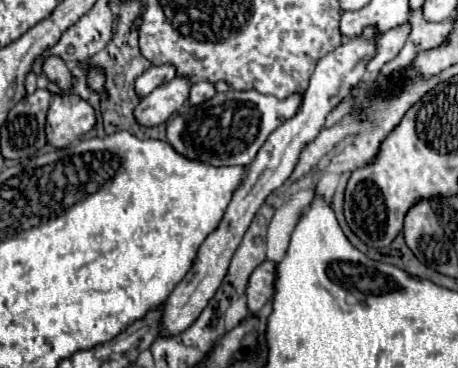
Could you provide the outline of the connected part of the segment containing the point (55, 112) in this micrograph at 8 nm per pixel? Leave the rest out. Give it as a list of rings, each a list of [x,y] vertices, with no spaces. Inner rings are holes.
[[[74,93],[54,95],[46,119],[48,143],[58,149],[68,147],[72,141],[88,133],[94,123],[96,115],[88,101]]]

